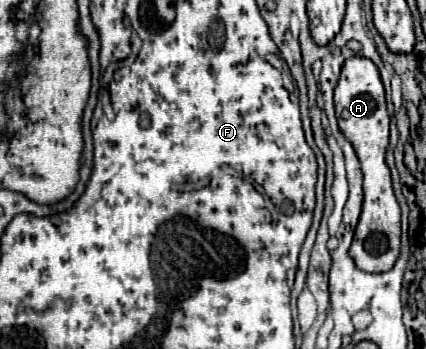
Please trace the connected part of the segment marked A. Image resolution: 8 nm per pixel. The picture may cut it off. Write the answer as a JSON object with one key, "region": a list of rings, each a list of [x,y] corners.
{"region":[[[351,57],[341,69],[339,83],[335,87],[335,113],[339,129],[349,139],[363,171],[363,211],[355,237],[349,249],[355,265],[367,273],[389,271],[399,255],[399,237],[401,237],[401,211],[391,189],[391,175],[385,163],[385,151],[389,145],[389,113],[385,107],[385,91],[379,77],[379,71],[371,59]]]}

